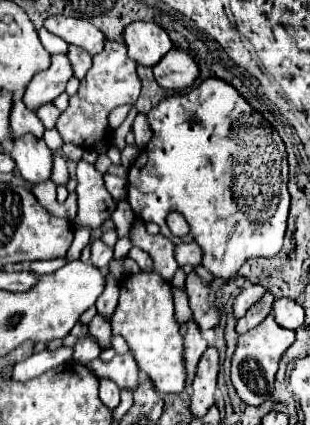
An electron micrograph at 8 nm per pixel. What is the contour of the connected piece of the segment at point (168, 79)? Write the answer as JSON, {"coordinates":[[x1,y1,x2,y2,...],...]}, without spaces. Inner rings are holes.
{"coordinates":[[170,49,160,63,154,65,154,77,162,89,182,91,188,89,198,77,198,65,186,51]]}

